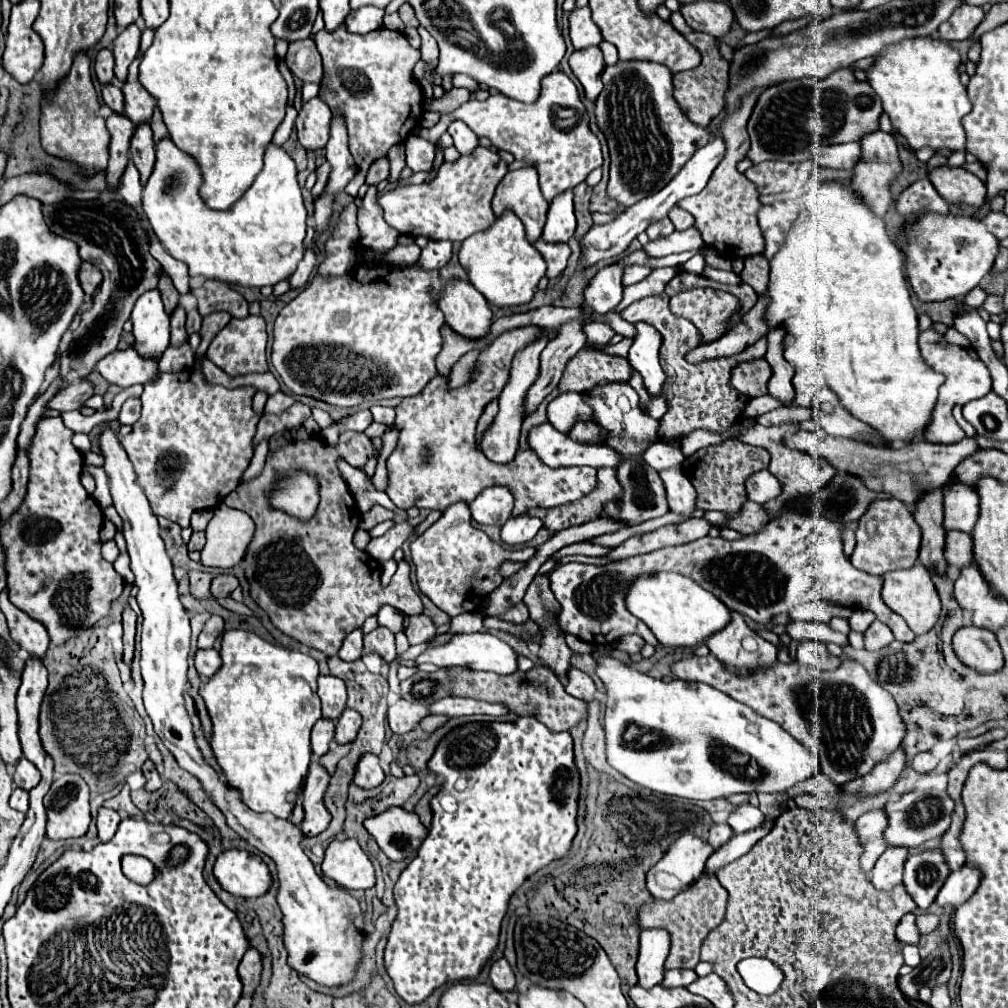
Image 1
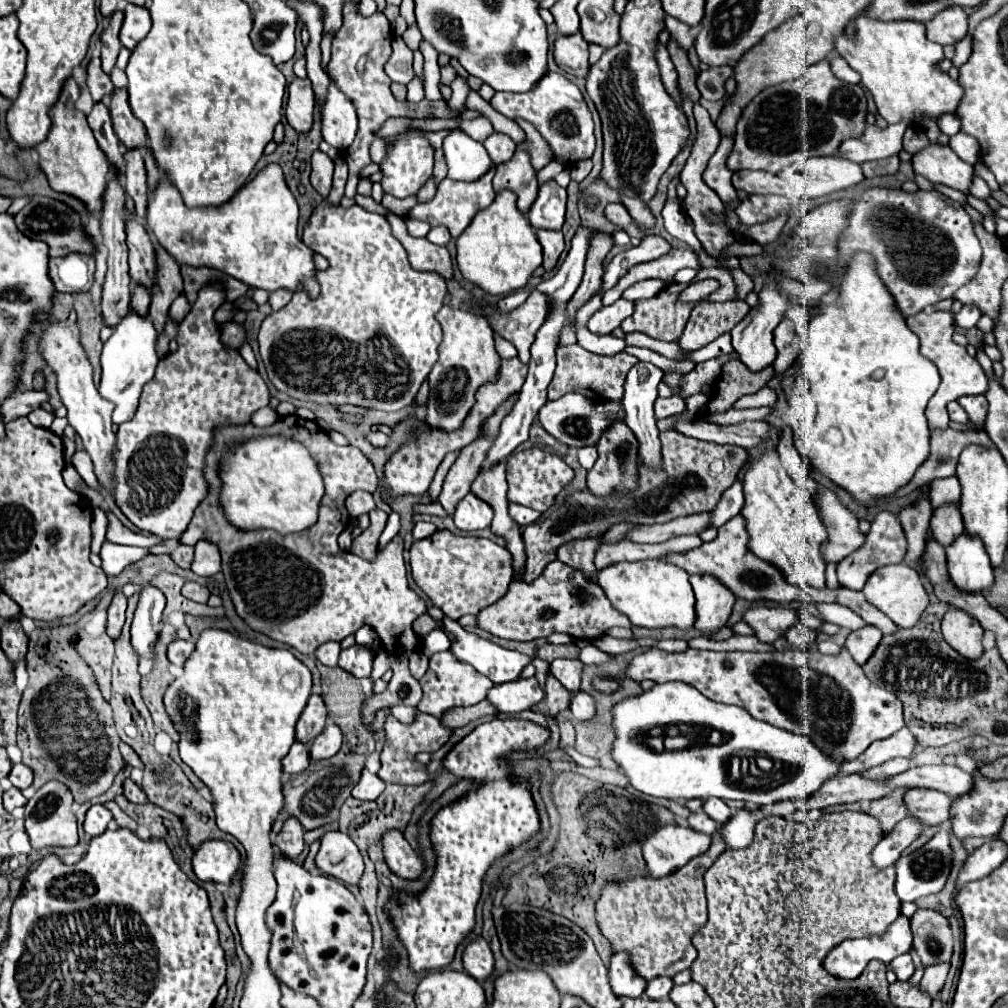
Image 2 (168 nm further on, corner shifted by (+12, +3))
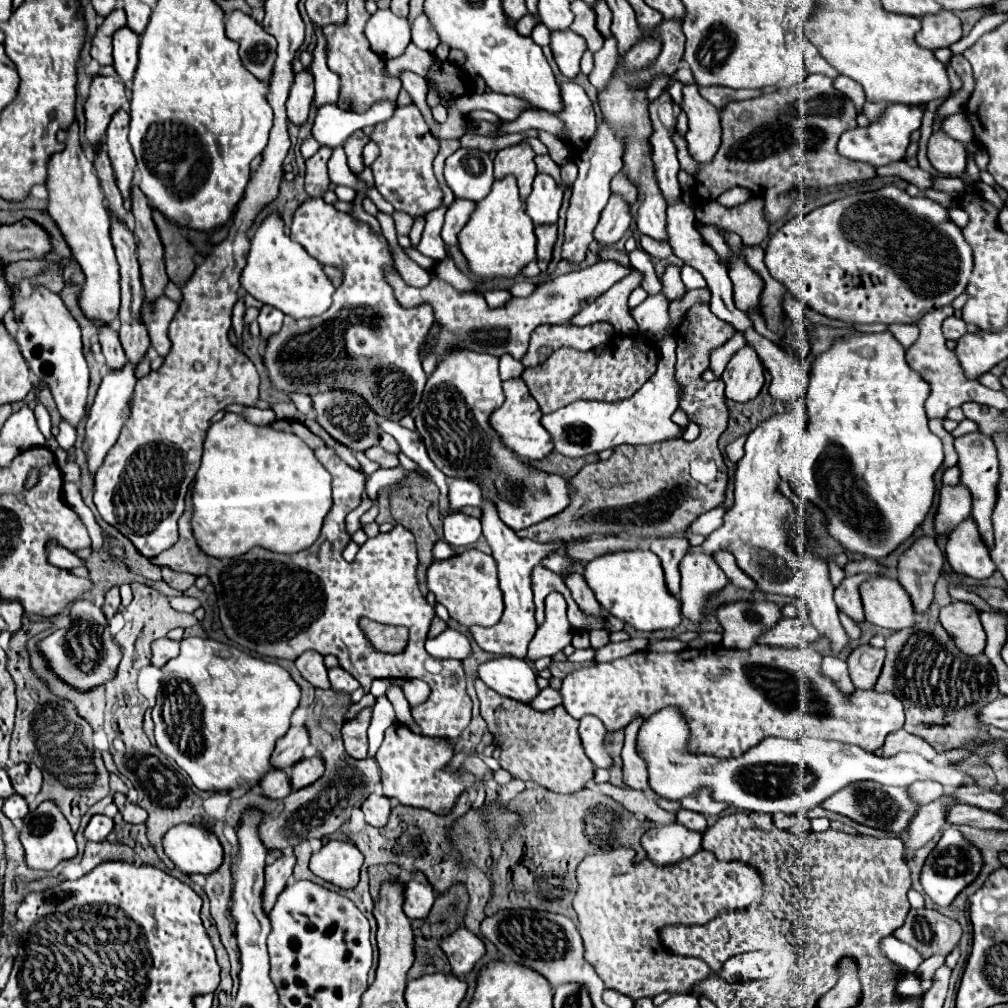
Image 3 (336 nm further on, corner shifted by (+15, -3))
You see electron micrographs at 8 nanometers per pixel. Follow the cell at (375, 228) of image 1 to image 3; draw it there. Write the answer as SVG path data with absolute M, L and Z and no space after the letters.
M306 198L300 208L296 208L290 226L290 238L302 244L306 252L322 264L338 268L344 274L344 282L332 296L332 306L322 316L300 320L286 316L282 330L276 336L270 336L264 354L264 366L268 370L272 386L286 394L304 392L308 396L334 388L352 390L360 394L382 418L398 422L400 418L408 416L418 406L426 384L420 348L434 318L428 304L406 310L396 302L392 288L384 280L384 266L394 266L386 238L370 232L366 224L352 220L352 216L346 212L338 212L322 198Z

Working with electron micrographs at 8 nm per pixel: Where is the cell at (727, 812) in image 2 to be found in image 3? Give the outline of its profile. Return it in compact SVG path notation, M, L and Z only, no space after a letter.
M696 792L696 796L688 796L684 800L680 800L682 808L686 810L694 810L694 812L700 812L700 814L720 814L722 810L726 810L730 804L724 804L724 802L718 802L718 800L712 800L712 796L708 796L708 792Z

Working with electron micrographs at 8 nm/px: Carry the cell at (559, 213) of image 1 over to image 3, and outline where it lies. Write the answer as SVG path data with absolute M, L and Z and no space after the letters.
M538 174L526 198L526 212L534 224L556 224L562 206L562 188L548 174Z

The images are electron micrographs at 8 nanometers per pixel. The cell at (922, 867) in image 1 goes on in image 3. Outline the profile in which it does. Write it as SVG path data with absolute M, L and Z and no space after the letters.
M950 826L944 830L944 836L940 838L938 846L930 852L930 856L922 868L920 882L924 886L924 894L930 896L938 906L950 906L954 902L954 898L968 884L972 884L978 878L982 866L984 866L984 858L980 854L980 850L970 840L966 840L958 828Z

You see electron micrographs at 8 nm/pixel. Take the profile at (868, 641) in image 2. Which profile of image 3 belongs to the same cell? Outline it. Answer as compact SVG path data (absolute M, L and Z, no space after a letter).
M870 644L858 646L850 652L848 656L848 668L850 668L850 678L856 688L862 690L872 690L878 676L880 668L884 664L884 650L874 648Z

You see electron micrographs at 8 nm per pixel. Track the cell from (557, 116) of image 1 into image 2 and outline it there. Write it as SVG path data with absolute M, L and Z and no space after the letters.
M547 72L529 92L511 94L511 92L495 92L489 102L497 112L511 120L527 120L531 122L537 132L545 138L553 152L553 160L559 164L575 164L579 160L589 160L595 150L595 136L593 136L593 120L591 112L583 100L579 88L569 82L563 74Z

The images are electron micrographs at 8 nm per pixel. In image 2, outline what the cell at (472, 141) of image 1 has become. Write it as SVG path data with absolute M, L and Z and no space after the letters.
M453 128L443 140L443 152L449 178L473 182L481 178L493 164L481 142L467 136L461 128Z

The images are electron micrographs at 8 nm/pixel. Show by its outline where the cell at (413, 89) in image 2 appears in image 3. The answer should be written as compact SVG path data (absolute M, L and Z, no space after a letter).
M414 104L396 108L390 120L376 124L370 140L380 148L380 156L372 164L376 188L382 198L394 206L394 210L406 212L412 218L426 218L428 212L440 208L444 192L432 170L432 160L438 154L438 140L432 136L424 116Z

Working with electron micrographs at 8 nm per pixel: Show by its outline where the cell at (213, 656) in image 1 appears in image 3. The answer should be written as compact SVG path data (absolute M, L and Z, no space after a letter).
M160 638L152 642L152 664L162 668L170 658L174 658L178 654L178 642L170 640L170 638Z

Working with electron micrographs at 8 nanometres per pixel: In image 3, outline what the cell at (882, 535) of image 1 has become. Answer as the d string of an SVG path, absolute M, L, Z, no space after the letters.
M856 574L856 576L848 576L844 578L844 582L836 588L834 592L834 600L836 600L836 606L848 616L852 618L854 622L864 622L864 610L862 610L862 602L860 602L860 584L864 580L868 580L872 576L868 574Z

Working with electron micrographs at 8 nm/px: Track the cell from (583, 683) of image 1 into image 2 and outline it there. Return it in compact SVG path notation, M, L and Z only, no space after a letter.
M585 692L571 694L571 712L575 720L589 720L595 714L595 700Z

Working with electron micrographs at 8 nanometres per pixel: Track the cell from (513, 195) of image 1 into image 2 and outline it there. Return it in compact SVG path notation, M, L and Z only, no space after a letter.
M515 152L509 162L497 164L495 166L495 176L493 176L493 190L511 190L517 194L517 208L521 214L527 214L527 210L533 206L537 198L537 180L535 180L535 170L529 162L527 152Z

